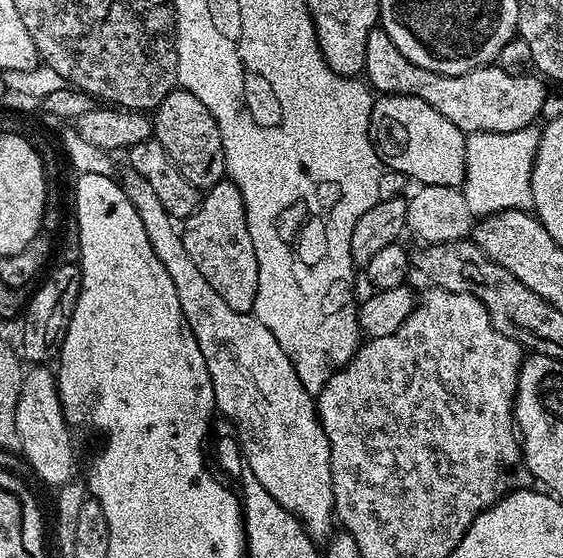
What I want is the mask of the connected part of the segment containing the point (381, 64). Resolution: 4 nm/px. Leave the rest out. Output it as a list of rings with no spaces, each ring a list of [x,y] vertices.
[[[375,28],[368,36],[364,78],[379,95],[407,94],[424,100],[424,104],[432,104],[440,116],[452,120],[467,136],[525,130],[546,102],[547,83],[533,73],[508,76],[497,64],[478,66],[467,74],[437,74],[428,72],[428,68],[416,68],[381,28]]]

